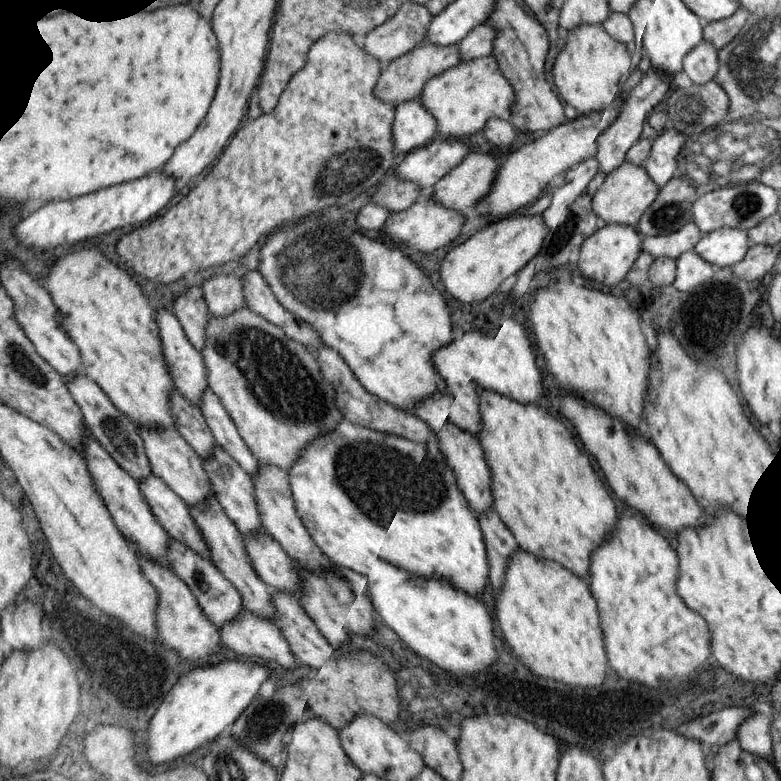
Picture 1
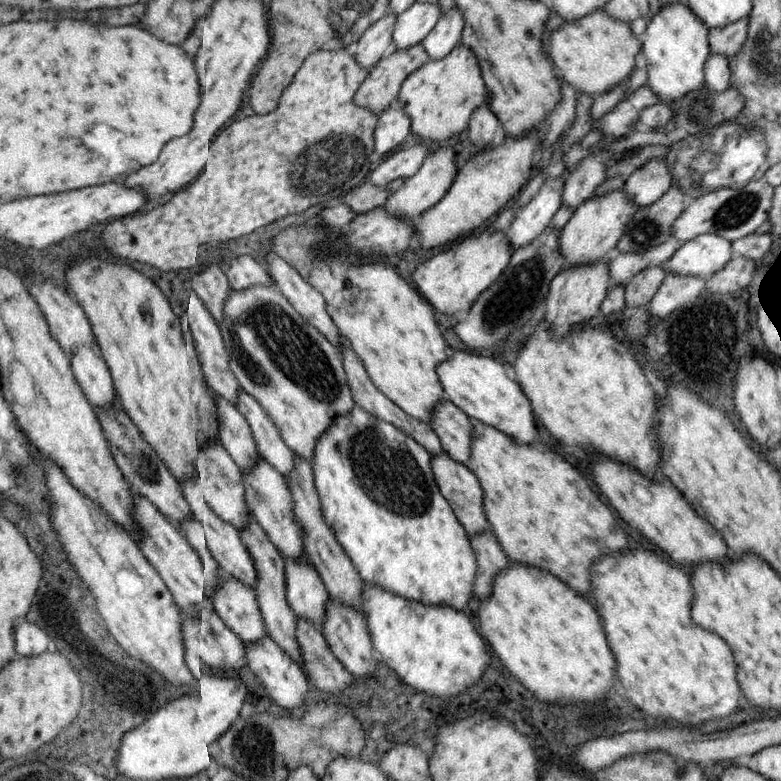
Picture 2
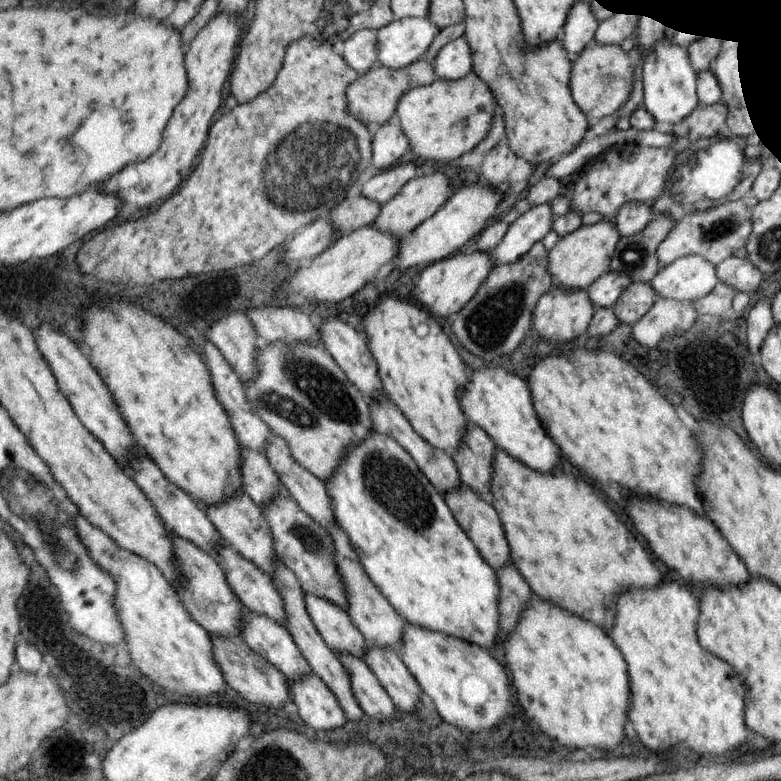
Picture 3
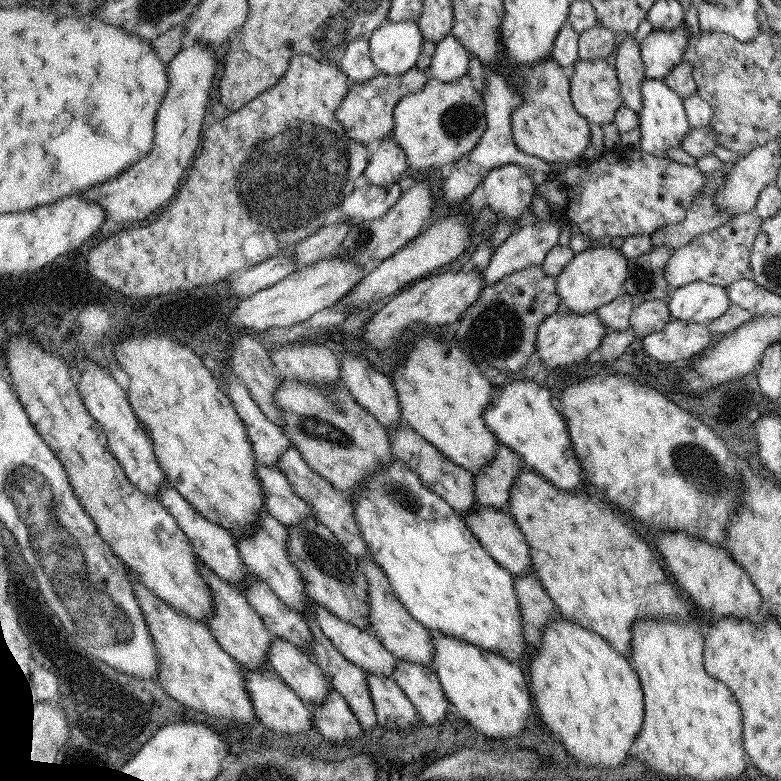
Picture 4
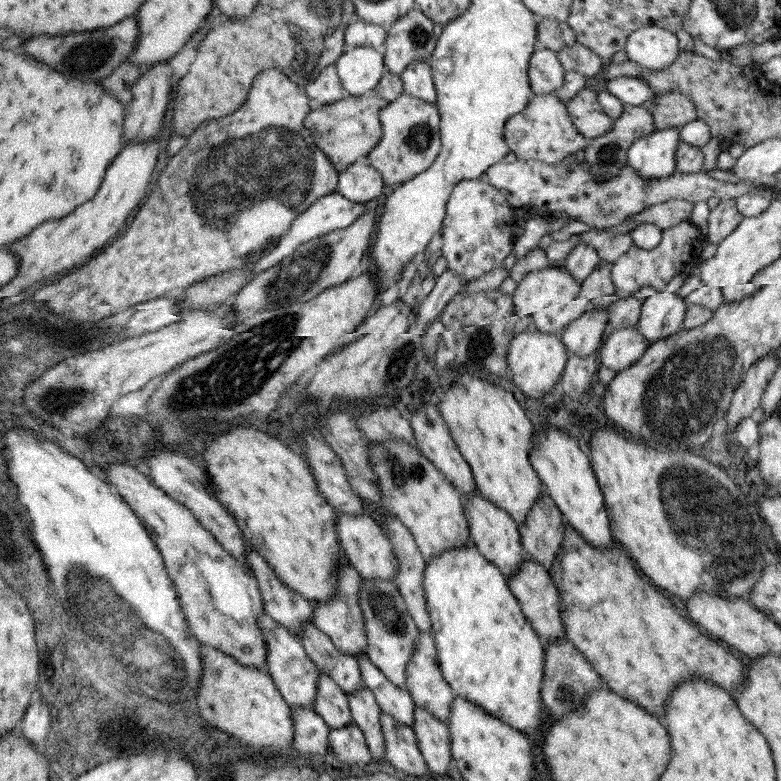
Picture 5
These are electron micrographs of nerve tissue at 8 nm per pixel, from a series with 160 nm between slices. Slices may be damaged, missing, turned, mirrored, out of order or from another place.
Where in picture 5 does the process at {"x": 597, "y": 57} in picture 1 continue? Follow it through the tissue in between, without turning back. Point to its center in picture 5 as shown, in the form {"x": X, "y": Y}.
{"x": 591, "y": 119}

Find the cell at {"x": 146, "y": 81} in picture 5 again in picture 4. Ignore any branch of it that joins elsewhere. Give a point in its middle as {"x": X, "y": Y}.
{"x": 227, "y": 6}

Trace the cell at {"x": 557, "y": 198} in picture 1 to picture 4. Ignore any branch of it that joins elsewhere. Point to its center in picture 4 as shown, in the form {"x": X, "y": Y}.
{"x": 526, "y": 247}

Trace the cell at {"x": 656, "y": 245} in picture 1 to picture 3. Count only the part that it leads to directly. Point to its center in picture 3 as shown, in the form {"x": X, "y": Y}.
{"x": 604, "y": 291}

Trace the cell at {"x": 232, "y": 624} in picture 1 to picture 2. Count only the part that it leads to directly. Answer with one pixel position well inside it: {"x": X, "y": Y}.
{"x": 287, "y": 683}

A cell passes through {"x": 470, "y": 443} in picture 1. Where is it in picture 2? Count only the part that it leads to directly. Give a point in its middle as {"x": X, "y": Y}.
{"x": 460, "y": 488}

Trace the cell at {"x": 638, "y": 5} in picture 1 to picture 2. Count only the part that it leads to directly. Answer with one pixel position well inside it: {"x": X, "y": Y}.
{"x": 677, "y": 49}

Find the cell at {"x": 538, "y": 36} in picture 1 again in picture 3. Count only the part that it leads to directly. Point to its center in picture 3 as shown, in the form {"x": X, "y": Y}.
{"x": 543, "y": 125}

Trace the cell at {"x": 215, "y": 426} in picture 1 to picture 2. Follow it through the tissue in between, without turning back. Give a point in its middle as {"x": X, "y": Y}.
{"x": 270, "y": 444}

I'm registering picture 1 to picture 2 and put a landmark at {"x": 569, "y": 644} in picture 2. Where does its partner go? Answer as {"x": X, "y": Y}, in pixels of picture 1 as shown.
{"x": 582, "y": 650}

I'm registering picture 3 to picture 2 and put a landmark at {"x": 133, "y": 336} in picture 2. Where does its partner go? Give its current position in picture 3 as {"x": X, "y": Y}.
{"x": 124, "y": 349}

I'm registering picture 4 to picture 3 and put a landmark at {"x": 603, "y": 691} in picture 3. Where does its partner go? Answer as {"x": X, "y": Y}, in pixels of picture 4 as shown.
{"x": 605, "y": 688}

